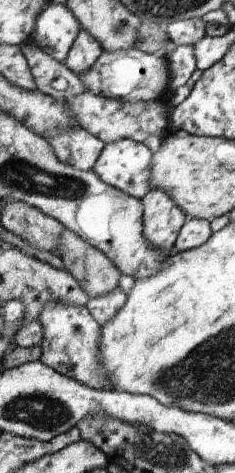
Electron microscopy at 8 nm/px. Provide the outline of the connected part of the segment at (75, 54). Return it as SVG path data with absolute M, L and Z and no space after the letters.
M86 30L80 31L76 36L75 43L72 44L70 55L64 63L75 73L83 74L87 72L103 55L101 43Z

